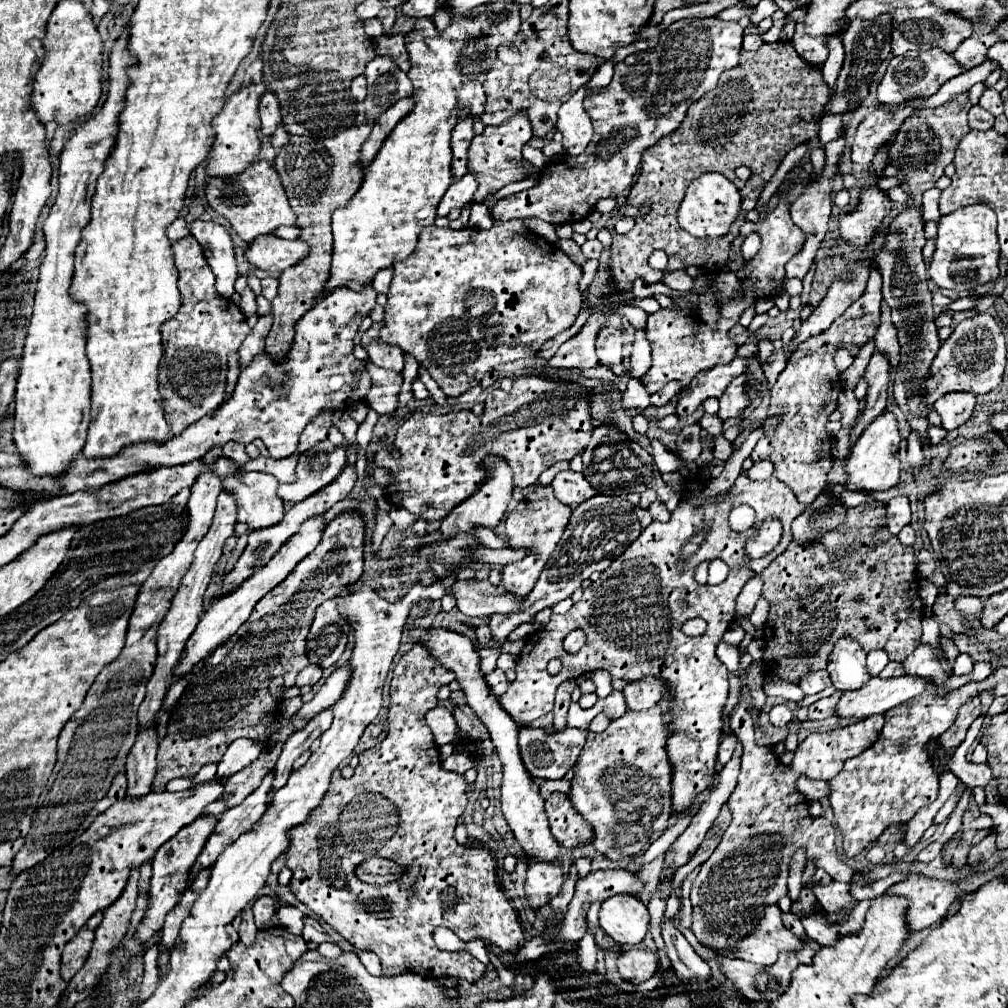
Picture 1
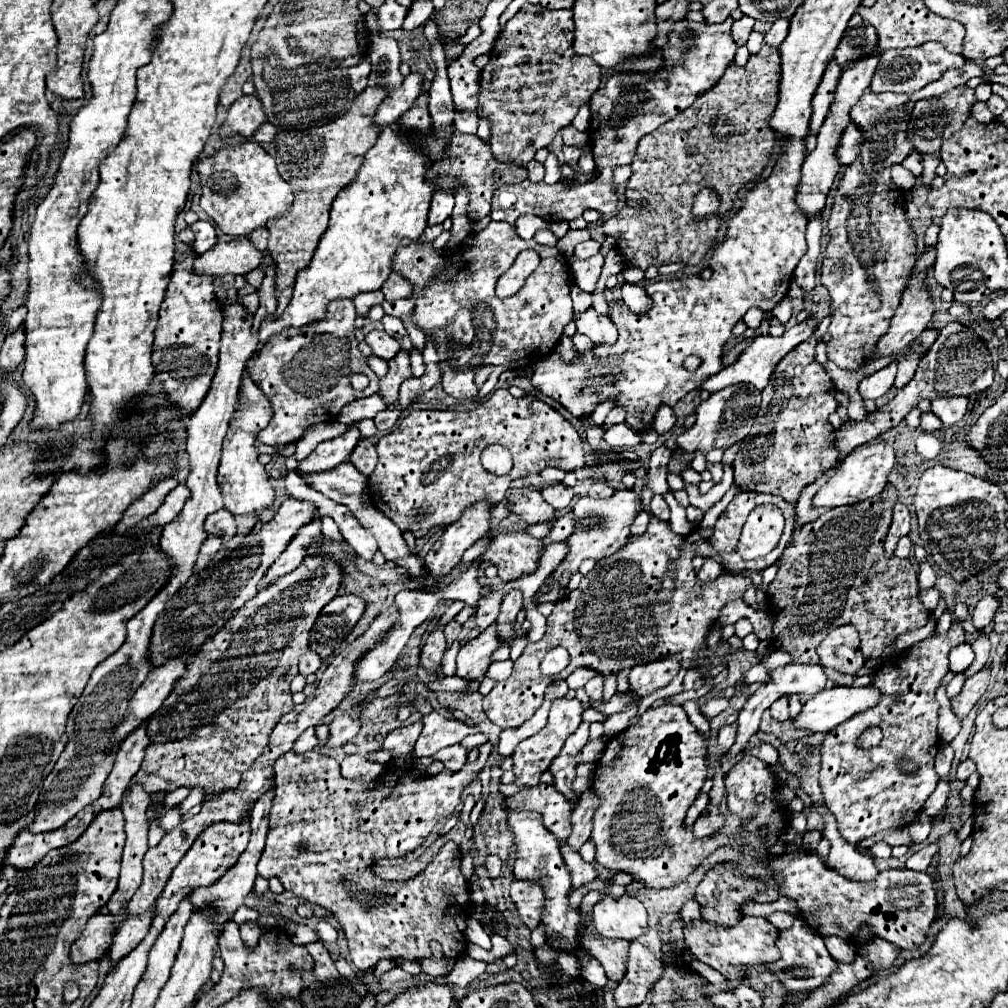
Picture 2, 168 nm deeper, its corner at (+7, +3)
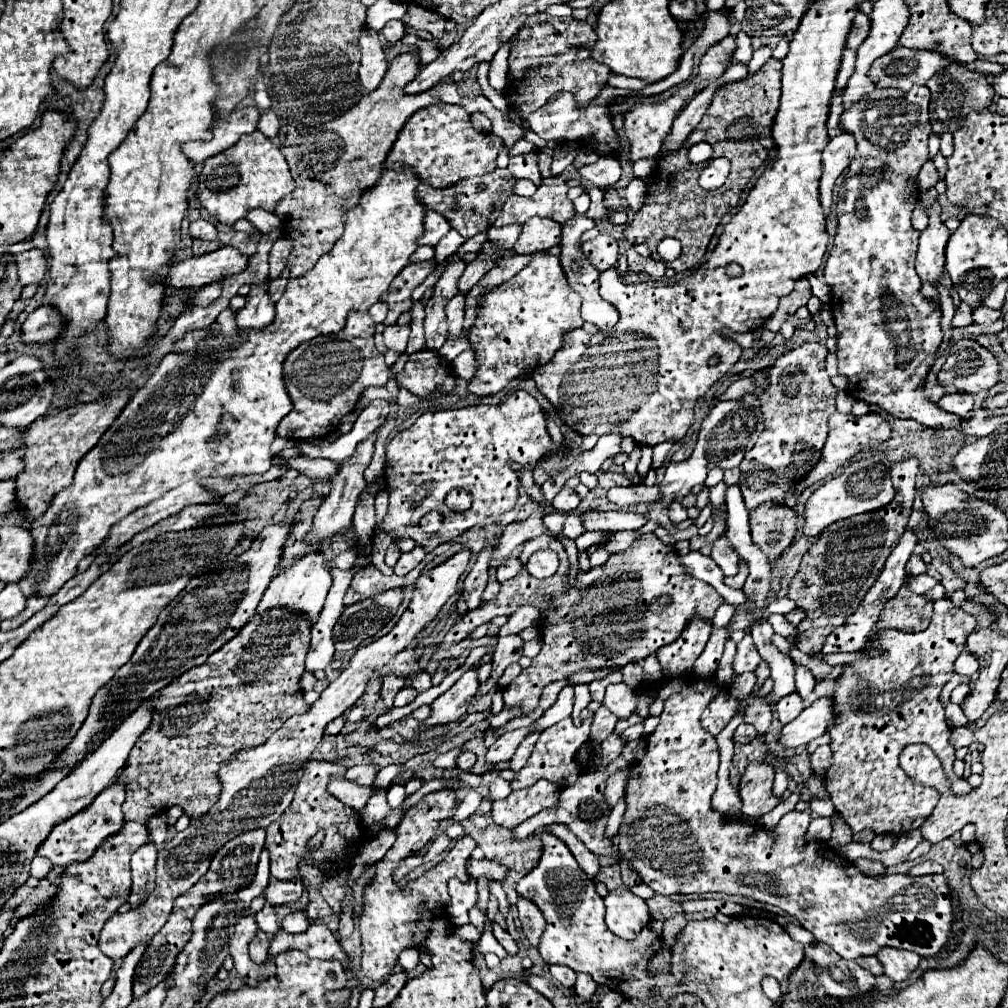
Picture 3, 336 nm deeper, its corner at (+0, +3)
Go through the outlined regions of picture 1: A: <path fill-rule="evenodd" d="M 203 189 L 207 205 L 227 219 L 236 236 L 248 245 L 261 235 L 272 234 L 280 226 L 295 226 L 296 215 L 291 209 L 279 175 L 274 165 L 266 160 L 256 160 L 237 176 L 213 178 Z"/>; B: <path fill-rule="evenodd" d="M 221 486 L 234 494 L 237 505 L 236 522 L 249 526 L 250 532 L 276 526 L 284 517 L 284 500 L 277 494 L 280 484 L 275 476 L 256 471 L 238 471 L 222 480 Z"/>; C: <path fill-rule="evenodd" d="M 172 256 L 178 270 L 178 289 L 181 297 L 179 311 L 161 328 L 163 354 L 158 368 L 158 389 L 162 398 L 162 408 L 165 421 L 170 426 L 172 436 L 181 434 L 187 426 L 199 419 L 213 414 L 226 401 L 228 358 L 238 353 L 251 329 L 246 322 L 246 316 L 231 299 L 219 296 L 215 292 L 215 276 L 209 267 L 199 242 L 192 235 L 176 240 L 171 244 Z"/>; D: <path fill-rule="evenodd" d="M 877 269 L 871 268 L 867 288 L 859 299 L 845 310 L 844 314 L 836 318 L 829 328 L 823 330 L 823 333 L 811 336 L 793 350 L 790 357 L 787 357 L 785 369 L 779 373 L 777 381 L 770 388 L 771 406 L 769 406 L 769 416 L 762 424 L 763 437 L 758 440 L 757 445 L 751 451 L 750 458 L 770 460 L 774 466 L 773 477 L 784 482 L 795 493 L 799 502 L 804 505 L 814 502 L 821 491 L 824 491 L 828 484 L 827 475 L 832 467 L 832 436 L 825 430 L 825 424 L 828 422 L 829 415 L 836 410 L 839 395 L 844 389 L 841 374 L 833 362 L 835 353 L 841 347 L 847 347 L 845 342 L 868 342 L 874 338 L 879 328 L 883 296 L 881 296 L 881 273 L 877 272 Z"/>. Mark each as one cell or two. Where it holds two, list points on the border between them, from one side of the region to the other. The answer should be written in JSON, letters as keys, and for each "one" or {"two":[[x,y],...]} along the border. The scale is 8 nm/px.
{"A":"one","B":"one","C":"one","D":"one"}

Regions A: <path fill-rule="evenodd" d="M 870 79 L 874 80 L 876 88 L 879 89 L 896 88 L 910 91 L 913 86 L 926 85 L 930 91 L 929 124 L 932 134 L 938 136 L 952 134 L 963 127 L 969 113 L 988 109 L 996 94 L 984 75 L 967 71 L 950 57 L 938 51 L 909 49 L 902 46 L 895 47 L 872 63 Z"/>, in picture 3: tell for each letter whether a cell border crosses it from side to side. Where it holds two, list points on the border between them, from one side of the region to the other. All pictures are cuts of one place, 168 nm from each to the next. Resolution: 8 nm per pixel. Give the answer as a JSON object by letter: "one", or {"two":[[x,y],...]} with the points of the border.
{"A":{"two":[[954,63],[941,69],[926,84]]}}

